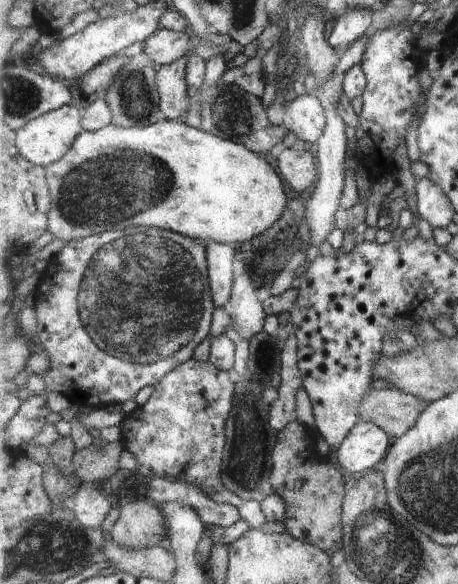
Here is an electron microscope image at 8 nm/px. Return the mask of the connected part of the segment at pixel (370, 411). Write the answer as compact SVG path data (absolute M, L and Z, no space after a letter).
M398 388L372 391L363 400L362 418L378 424L392 439L404 437L419 424L420 417L428 409L428 401Z

